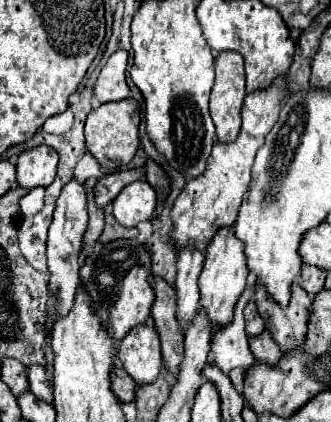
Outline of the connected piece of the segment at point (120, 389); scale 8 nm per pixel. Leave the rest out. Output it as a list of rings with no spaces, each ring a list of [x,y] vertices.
[[[115,361],[115,367],[111,371],[111,381],[113,381],[113,393],[117,395],[119,401],[123,403],[131,403],[135,401],[135,383],[133,377],[121,367],[119,361]]]

